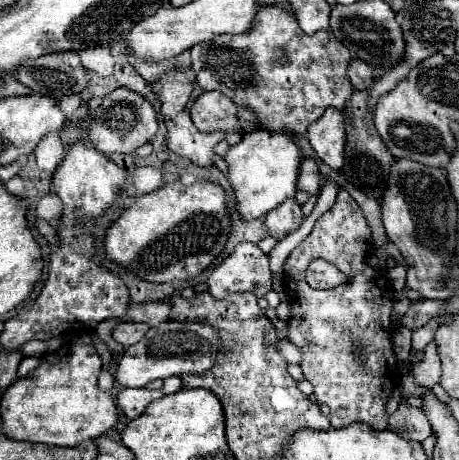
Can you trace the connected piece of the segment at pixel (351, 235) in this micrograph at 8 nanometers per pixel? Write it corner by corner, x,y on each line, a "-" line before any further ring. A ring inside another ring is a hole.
340,189
336,205
316,221
312,233
284,263
284,279
292,303
288,337
302,349
302,375
312,383
316,403
330,407
330,425
334,429
356,421
374,429
386,429
386,401
400,377
392,355
390,327
394,291
390,281
366,263
370,249
366,239
370,241
370,227
362,209
346,189
-
314,259
326,259
338,271
352,277
334,289
316,291
304,279
308,263
-
356,355
364,355
366,365

